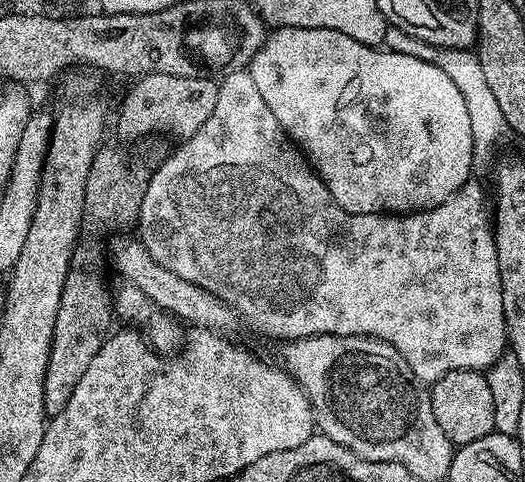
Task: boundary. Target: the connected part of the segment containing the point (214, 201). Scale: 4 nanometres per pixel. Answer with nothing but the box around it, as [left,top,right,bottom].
[143,70,507,386]

